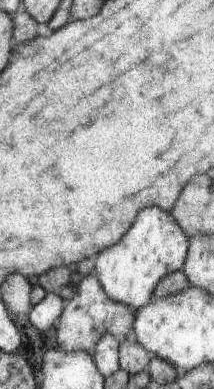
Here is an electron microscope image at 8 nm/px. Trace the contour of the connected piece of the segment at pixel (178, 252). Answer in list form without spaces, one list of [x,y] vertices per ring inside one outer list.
[[[156,206],[141,210],[127,235],[97,256],[95,276],[112,301],[138,311],[154,300],[154,291],[167,275],[182,271],[190,243],[171,215]]]

